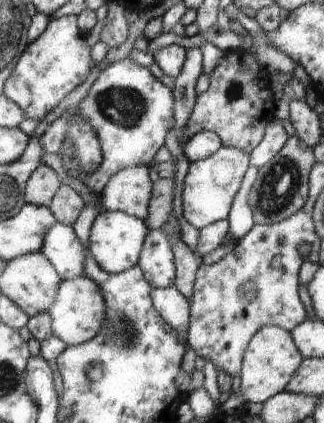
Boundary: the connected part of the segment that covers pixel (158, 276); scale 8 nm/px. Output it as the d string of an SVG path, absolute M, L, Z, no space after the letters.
M152 229L138 265L153 288L169 288L175 284L173 248L166 230Z

